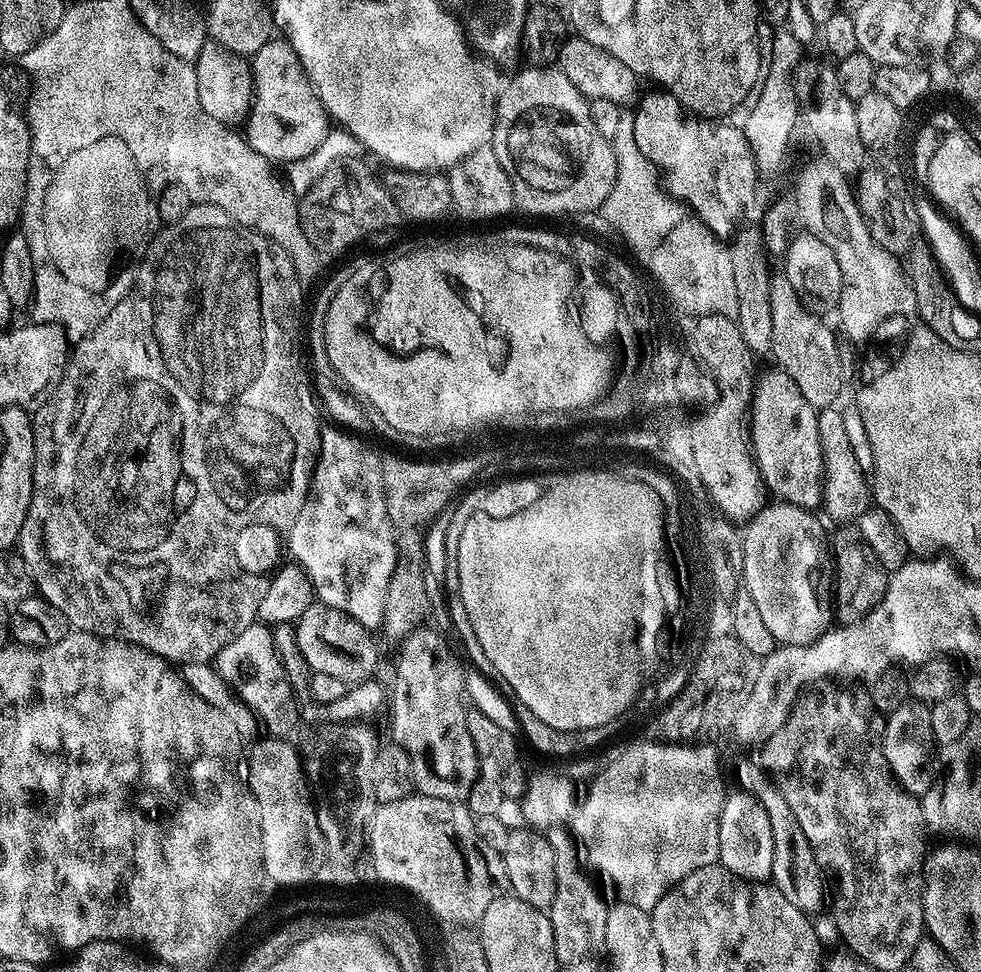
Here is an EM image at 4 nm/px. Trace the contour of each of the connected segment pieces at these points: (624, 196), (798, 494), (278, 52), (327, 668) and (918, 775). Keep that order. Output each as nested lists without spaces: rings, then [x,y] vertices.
[[[621,111],[617,133],[610,139],[616,156],[615,186],[607,195],[600,214],[613,231],[622,232],[640,248],[654,246],[672,228],[679,214],[684,212],[683,207],[663,193],[655,168],[638,150],[638,144],[634,139],[631,111]]]
[[[779,370],[757,381],[750,403],[750,452],[764,487],[777,501],[816,510],[825,496],[826,467],[818,442],[818,409],[802,398],[794,378]]]
[[[280,38],[268,39],[262,50],[251,56],[250,69],[252,105],[246,115],[245,128],[242,128],[248,145],[273,162],[291,162],[306,158],[306,154],[314,154],[330,131],[330,118],[321,107],[290,45]]]
[[[314,602],[294,624],[298,638],[298,650],[312,672],[321,671],[342,678],[345,684],[356,686],[376,668],[376,640],[369,629],[342,610],[334,610],[325,604]]]
[[[909,699],[898,710],[887,713],[884,724],[884,732],[879,737],[880,747],[884,749],[884,757],[888,763],[888,769],[896,783],[904,788],[911,796],[922,797],[926,790],[930,790],[934,775],[934,726],[930,726],[929,705]]]

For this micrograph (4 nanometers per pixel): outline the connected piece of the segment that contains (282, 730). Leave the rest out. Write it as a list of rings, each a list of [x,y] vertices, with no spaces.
[[[259,622],[246,626],[230,646],[222,646],[214,661],[216,673],[225,680],[241,703],[252,711],[269,737],[288,738],[296,723],[301,723],[302,712],[292,694],[292,687],[278,658],[272,628]]]

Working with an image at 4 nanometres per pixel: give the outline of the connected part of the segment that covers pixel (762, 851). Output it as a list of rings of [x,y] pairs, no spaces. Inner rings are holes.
[[[743,790],[729,791],[724,797],[722,818],[718,826],[719,864],[730,874],[743,880],[768,882],[774,866],[774,834],[770,834],[770,818],[754,797]]]

